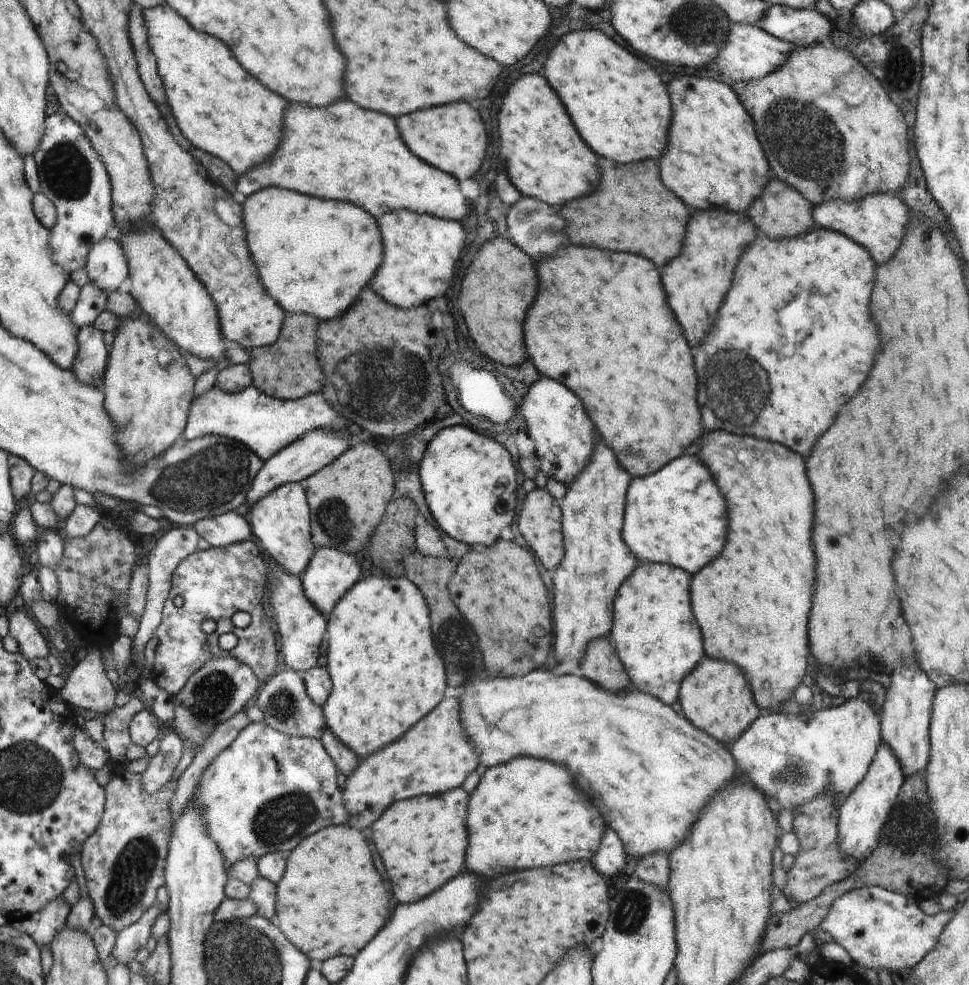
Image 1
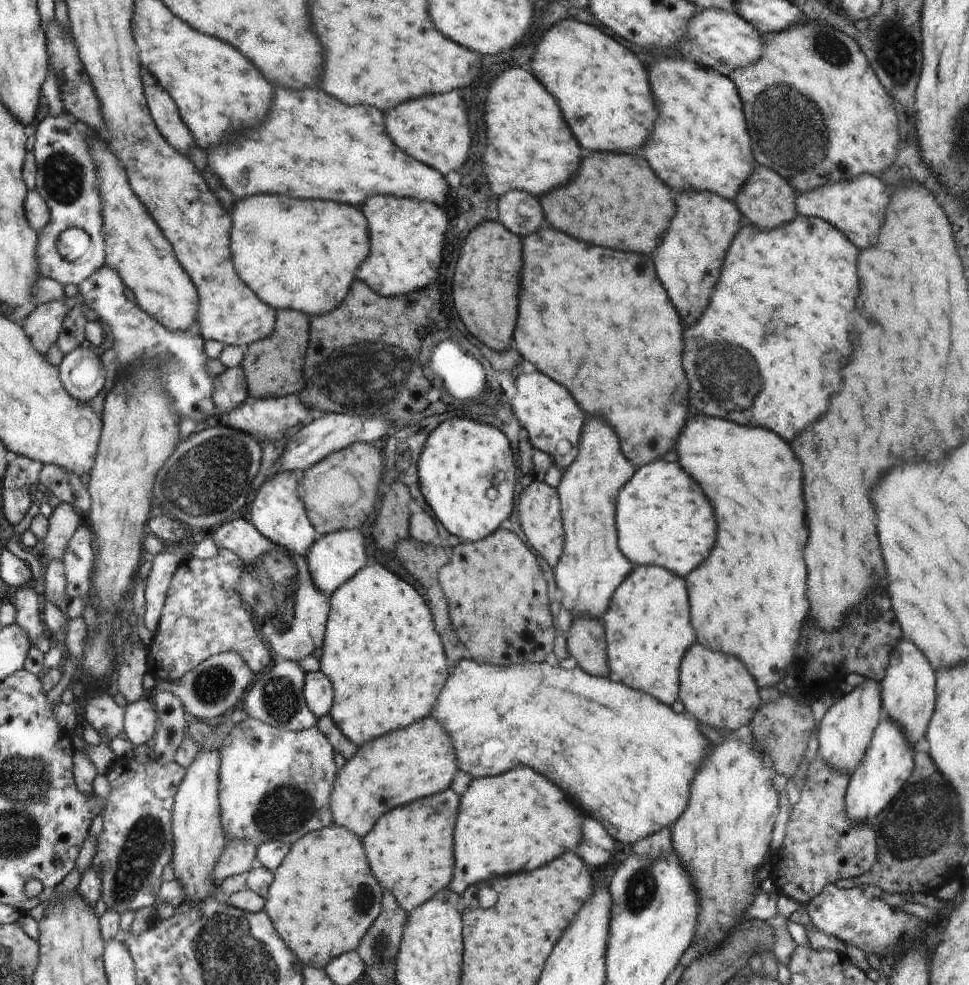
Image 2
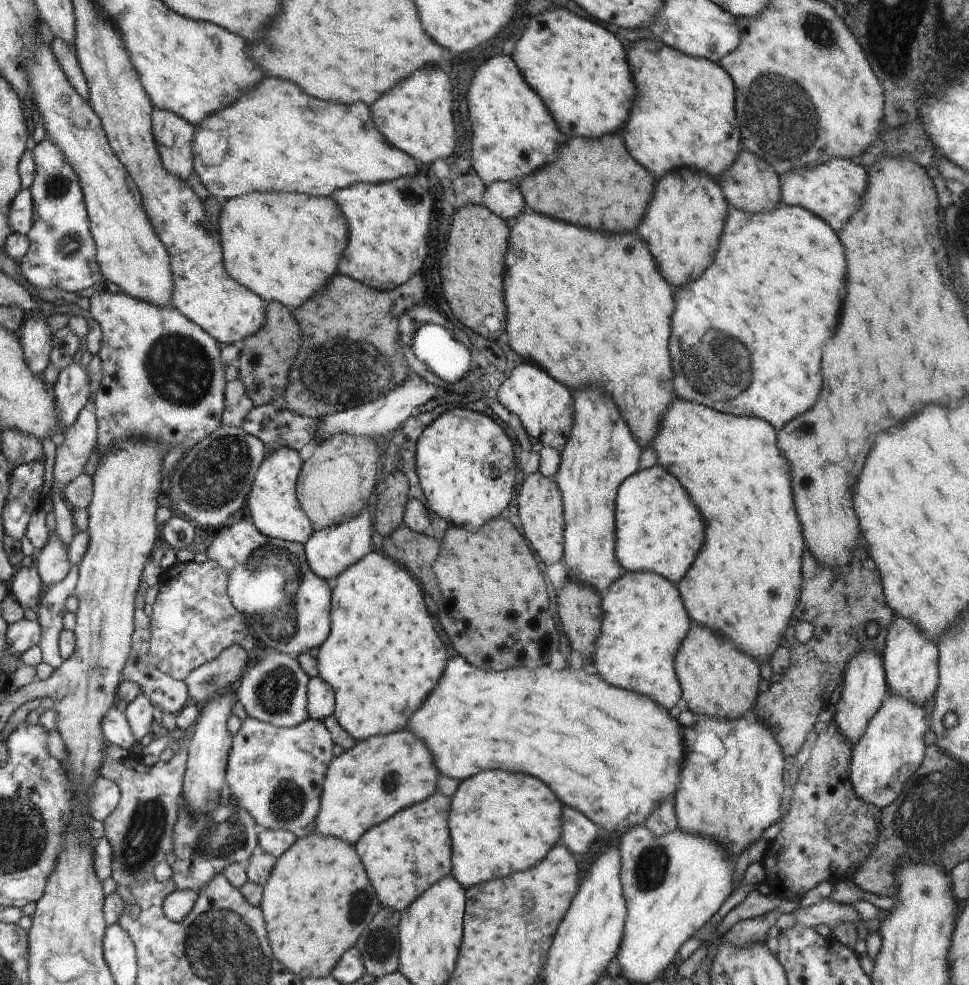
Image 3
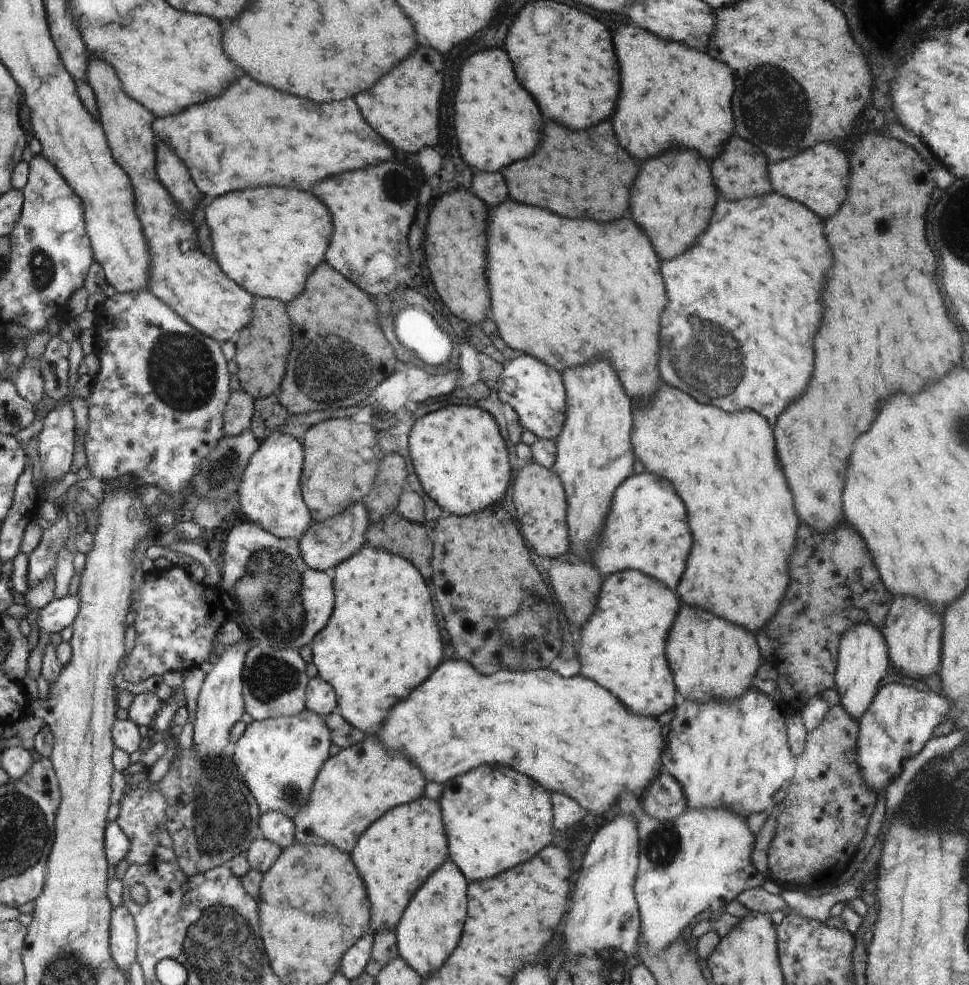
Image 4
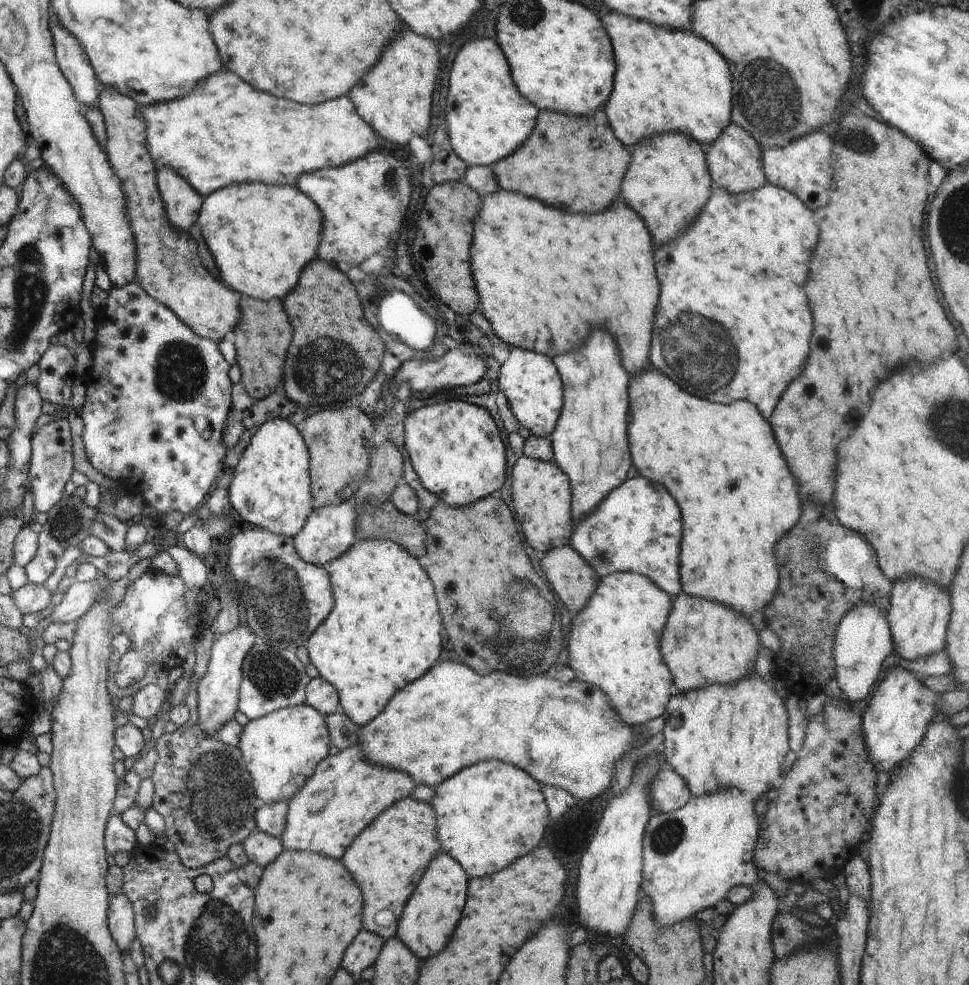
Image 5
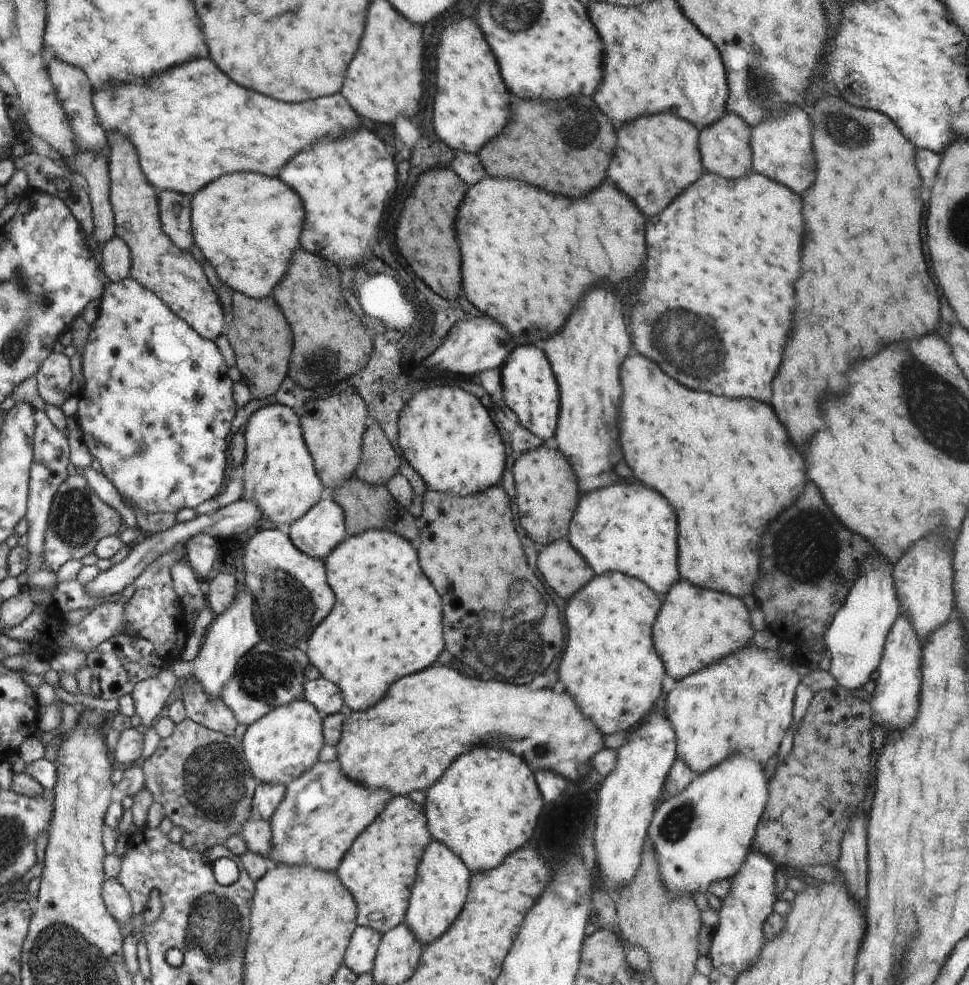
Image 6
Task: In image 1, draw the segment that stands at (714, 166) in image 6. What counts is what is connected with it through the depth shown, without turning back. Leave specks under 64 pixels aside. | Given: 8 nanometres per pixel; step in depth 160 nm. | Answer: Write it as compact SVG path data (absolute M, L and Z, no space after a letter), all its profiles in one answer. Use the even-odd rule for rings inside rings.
M773 177L747 210L746 216L756 225L759 234L771 239L791 239L809 233L816 226L813 208L813 204L794 187Z

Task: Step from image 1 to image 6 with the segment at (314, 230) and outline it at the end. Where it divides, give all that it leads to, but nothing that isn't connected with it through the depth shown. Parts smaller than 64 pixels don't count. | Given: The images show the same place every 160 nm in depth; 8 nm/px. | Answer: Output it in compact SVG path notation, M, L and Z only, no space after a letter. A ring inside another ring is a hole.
M236 172L232 176L222 176L216 180L216 184L208 184L204 192L192 197L191 206L195 244L199 246L205 260L212 264L219 279L233 291L244 293L252 299L271 298L276 284L287 274L294 250L298 250L302 240L300 232L303 232L306 212L298 194L278 178Z

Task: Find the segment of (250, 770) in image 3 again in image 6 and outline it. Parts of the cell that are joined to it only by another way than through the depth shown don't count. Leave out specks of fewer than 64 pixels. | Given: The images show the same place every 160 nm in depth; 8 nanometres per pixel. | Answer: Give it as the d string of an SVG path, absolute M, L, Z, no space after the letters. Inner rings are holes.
M300 699L275 708L262 719L249 724L243 734L243 751L252 774L265 785L284 785L298 779L318 762L318 754L324 746L322 718L306 699Z

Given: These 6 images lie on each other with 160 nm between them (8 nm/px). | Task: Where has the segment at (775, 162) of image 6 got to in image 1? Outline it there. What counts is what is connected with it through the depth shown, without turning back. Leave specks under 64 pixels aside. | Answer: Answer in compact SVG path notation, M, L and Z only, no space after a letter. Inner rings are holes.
M878 193L849 203L829 196L828 202L813 208L816 226L846 235L850 240L868 250L878 264L888 262L894 256L898 244L903 241L913 217L904 202L890 193Z

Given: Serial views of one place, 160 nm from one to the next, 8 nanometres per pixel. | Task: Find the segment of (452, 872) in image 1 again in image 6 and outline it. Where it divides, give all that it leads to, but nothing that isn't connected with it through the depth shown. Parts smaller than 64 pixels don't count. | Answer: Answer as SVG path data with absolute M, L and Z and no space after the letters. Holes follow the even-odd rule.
M396 796L392 804L380 814L380 820L375 820L372 828L356 840L356 848L344 856L344 864L340 864L340 880L344 886L356 896L356 904L360 904L358 926L376 929L379 933L391 931L406 918L408 900L418 865L423 852L432 842L430 827L426 828L426 809L416 801L406 796Z

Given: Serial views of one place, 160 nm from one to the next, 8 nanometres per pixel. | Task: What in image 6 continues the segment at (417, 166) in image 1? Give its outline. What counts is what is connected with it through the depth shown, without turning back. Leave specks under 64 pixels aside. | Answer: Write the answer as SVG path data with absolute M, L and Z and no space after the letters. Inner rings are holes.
M210 58L194 59L142 85L124 83L95 89L94 105L99 121L108 132L120 133L132 141L144 174L158 192L176 191L183 195L192 194L193 197L222 174L240 170L278 176L284 164L298 152L307 151L325 139L345 139L361 126L358 114L342 94L302 104L286 104L234 84L212 62Z

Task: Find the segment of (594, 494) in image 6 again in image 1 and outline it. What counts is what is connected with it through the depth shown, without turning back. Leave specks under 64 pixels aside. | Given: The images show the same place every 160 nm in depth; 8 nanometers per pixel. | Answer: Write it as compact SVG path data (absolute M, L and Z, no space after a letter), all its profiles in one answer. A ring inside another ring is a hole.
M682 455L658 472L631 481L632 488L627 488L628 516L623 516L624 540L642 562L666 562L694 574L722 552L728 508L700 456Z

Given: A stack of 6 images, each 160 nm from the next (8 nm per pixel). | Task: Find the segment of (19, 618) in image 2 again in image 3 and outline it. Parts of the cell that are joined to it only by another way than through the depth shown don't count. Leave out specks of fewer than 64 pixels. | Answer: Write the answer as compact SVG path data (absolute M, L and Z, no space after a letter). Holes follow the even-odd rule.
M35 556L33 562L31 568L21 567L9 586L9 592L15 596L24 610L26 608L34 609L38 600L40 600L40 594L42 594L40 578L38 578L38 572L36 572Z

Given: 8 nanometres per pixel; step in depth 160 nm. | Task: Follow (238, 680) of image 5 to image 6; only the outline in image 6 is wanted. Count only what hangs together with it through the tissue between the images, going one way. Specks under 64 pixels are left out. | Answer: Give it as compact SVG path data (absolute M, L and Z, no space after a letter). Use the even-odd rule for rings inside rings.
M246 586L238 587L236 600L228 610L222 614L215 615L212 624L203 636L199 653L193 661L178 660L170 664L170 670L177 678L194 677L201 684L202 690L214 701L221 699L224 687L230 682L232 675L235 674L238 662L247 654L251 648L260 643L258 636L258 624L254 620L252 612L251 590Z

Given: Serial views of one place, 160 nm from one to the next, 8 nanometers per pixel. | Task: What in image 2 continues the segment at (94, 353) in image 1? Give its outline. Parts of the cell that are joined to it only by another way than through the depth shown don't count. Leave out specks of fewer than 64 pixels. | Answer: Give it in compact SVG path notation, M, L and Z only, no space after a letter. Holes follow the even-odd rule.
M82 344L70 351L58 367L64 388L82 402L90 402L104 388L102 359L88 346Z

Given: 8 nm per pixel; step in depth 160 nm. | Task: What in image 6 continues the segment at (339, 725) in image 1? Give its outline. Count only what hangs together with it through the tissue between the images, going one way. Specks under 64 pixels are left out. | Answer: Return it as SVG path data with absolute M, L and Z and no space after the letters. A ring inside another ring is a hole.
M368 529L349 536L326 557L328 584L340 604L312 632L304 649L312 663L326 680L333 682L343 692L343 701L350 710L368 710L376 706L386 690L402 676L420 672L432 666L444 650L442 638L442 600L424 576L418 564L414 546L399 534L382 529Z

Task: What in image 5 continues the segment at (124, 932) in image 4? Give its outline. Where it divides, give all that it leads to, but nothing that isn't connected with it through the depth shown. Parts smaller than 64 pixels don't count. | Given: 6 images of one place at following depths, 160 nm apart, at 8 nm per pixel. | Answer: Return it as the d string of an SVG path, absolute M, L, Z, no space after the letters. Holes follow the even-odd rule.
M112 894L110 896L110 912L108 912L108 926L114 941L118 942L119 948L129 951L136 937L135 934L135 914L130 900L123 894Z

